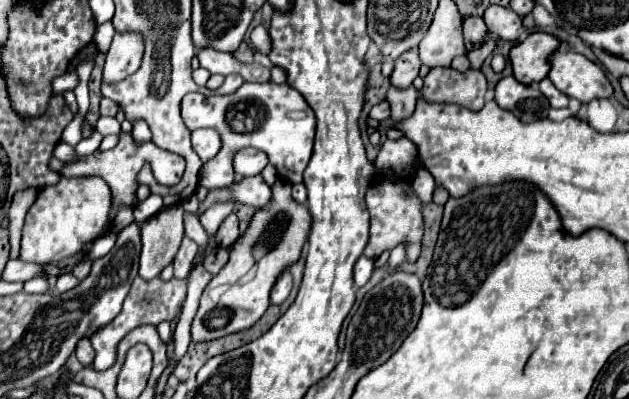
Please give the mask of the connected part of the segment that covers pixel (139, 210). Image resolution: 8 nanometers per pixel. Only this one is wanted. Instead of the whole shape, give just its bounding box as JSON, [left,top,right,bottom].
[134,195,164,223]

